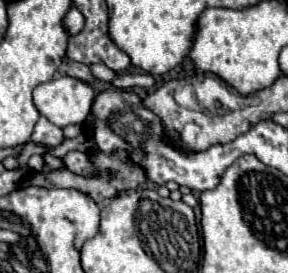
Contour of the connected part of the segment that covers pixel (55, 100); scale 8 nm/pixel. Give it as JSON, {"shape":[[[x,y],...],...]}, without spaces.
{"shape":[[[60,75],[60,77],[46,81],[46,83],[42,83],[34,89],[36,109],[40,111],[40,115],[50,119],[58,127],[66,127],[66,125],[72,125],[72,123],[82,125],[86,121],[90,109],[92,109],[94,97],[96,97],[96,91],[88,83],[74,79],[74,77],[68,77],[68,75]]]}

